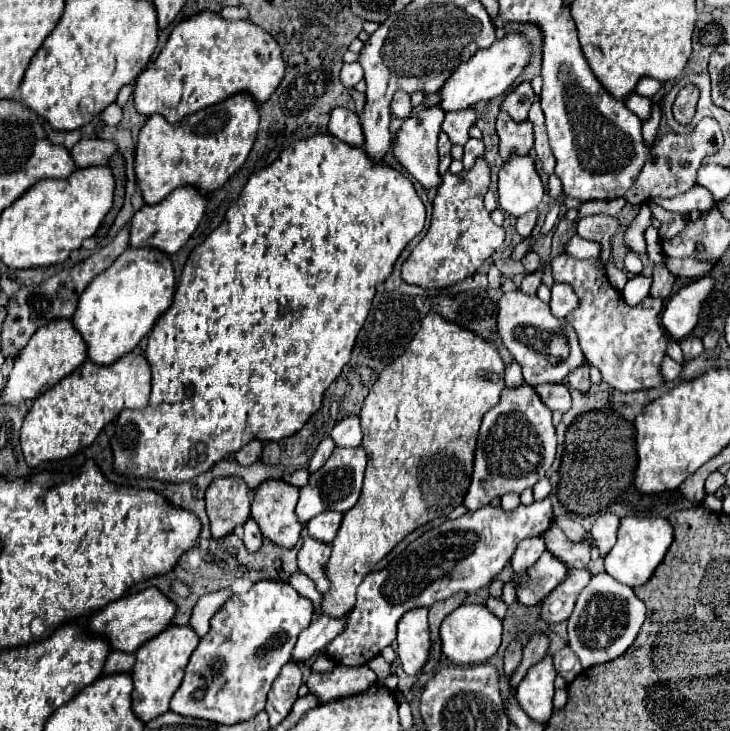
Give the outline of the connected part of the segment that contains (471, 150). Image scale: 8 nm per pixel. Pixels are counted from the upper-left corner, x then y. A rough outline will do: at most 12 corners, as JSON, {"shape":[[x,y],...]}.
{"shape":[[470,138],[464,146],[464,168],[484,156],[484,142]]}

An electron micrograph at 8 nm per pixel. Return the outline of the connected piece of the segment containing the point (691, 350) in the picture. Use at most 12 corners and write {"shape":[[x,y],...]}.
{"shape":[[698,338],[680,340],[680,348],[684,352],[684,360],[704,352],[704,344]]}

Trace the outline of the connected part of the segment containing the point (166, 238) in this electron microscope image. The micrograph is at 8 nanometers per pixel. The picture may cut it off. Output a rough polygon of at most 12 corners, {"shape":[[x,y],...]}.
{"shape":[[180,186],[132,216],[130,246],[178,252],[208,194]]}

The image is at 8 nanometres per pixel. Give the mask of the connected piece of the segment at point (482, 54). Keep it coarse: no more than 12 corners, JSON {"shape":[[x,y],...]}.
{"shape":[[518,32],[478,50],[442,86],[462,110],[502,96],[532,56]]}

